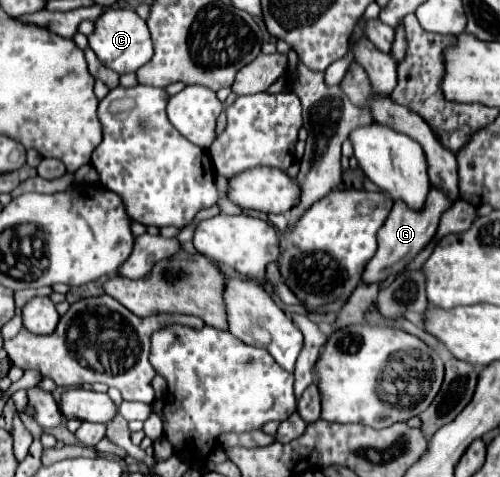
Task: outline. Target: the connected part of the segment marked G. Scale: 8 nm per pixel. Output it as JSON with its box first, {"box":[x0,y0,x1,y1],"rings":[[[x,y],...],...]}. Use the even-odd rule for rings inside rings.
{"box":[363,185,453,283],"rings":[[[431,185],[429,195],[425,199],[425,205],[421,209],[411,209],[407,207],[403,201],[395,201],[393,209],[385,221],[385,225],[379,229],[377,233],[377,241],[379,241],[379,249],[373,255],[373,259],[365,265],[363,271],[363,281],[373,283],[377,279],[387,279],[389,275],[401,271],[405,267],[405,263],[409,263],[435,235],[437,227],[439,227],[439,219],[441,215],[453,205],[453,199],[439,187]]]}

